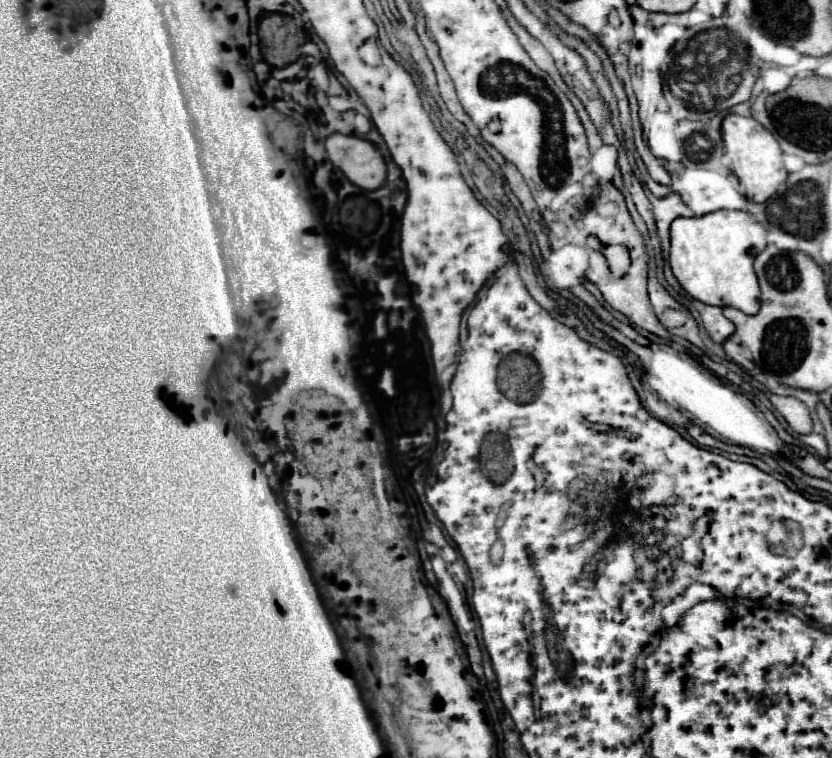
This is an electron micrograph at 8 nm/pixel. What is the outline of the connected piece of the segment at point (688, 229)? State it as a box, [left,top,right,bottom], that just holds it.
[670,210,766,314]

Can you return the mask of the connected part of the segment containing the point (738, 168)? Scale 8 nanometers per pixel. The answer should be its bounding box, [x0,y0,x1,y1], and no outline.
[722,114,788,202]

